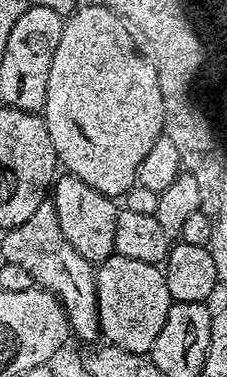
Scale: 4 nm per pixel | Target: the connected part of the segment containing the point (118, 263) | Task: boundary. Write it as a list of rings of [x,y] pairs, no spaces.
[[[116,253],[102,259],[95,275],[95,305],[102,337],[108,343],[146,355],[161,324],[165,324],[172,301],[166,273],[156,263],[129,260]]]

